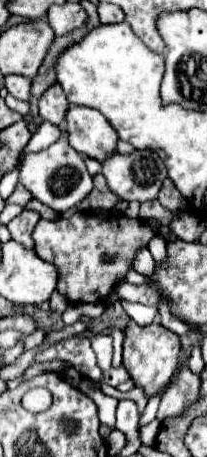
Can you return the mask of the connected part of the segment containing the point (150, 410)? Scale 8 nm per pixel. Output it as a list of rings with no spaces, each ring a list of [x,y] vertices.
[[[150,399],[150,403],[146,405],[144,413],[140,415],[138,427],[144,427],[144,425],[148,425],[148,423],[150,423],[150,421],[156,417],[156,411],[158,411],[158,403],[160,403],[160,399]]]

